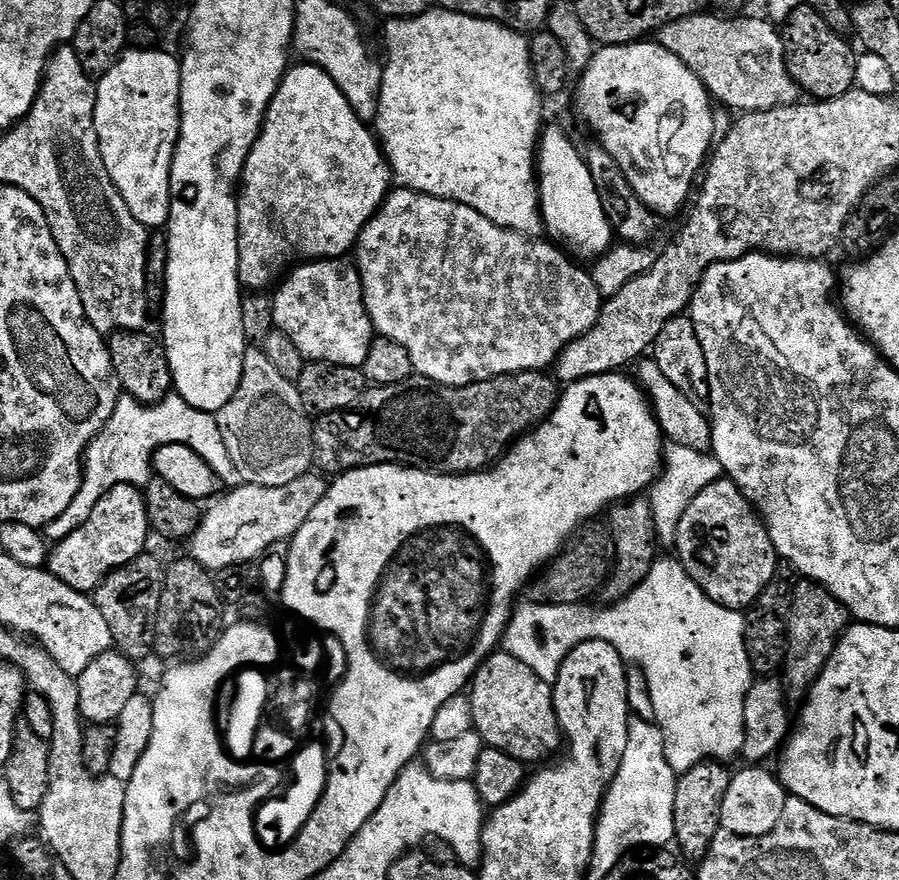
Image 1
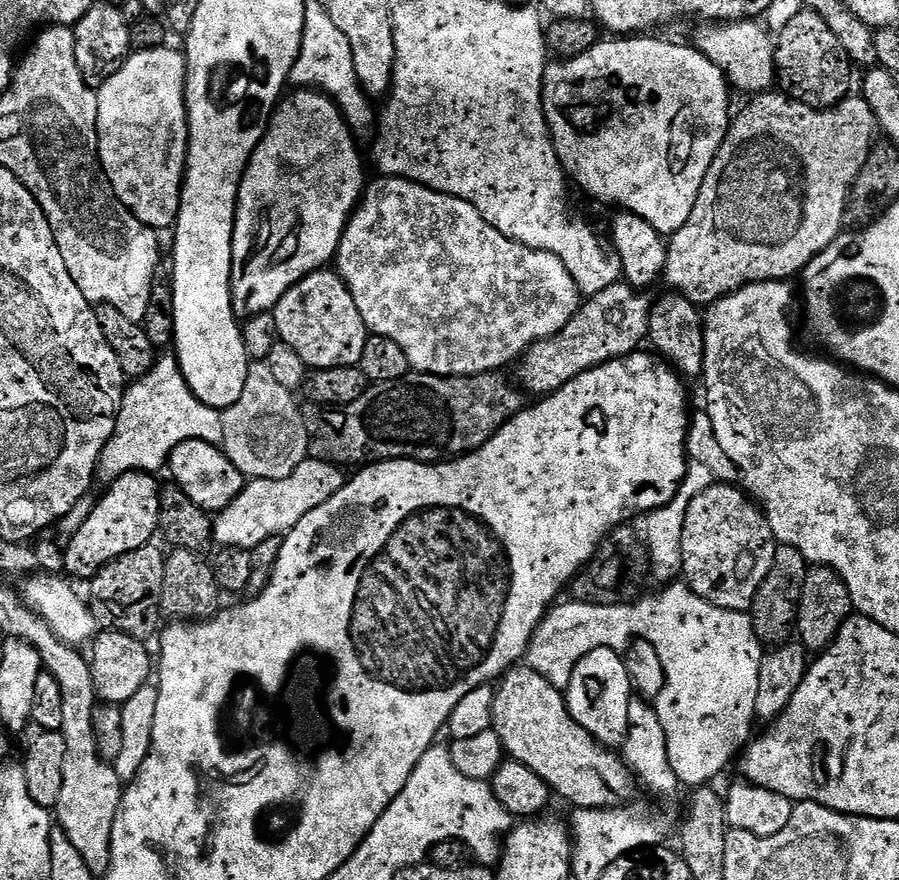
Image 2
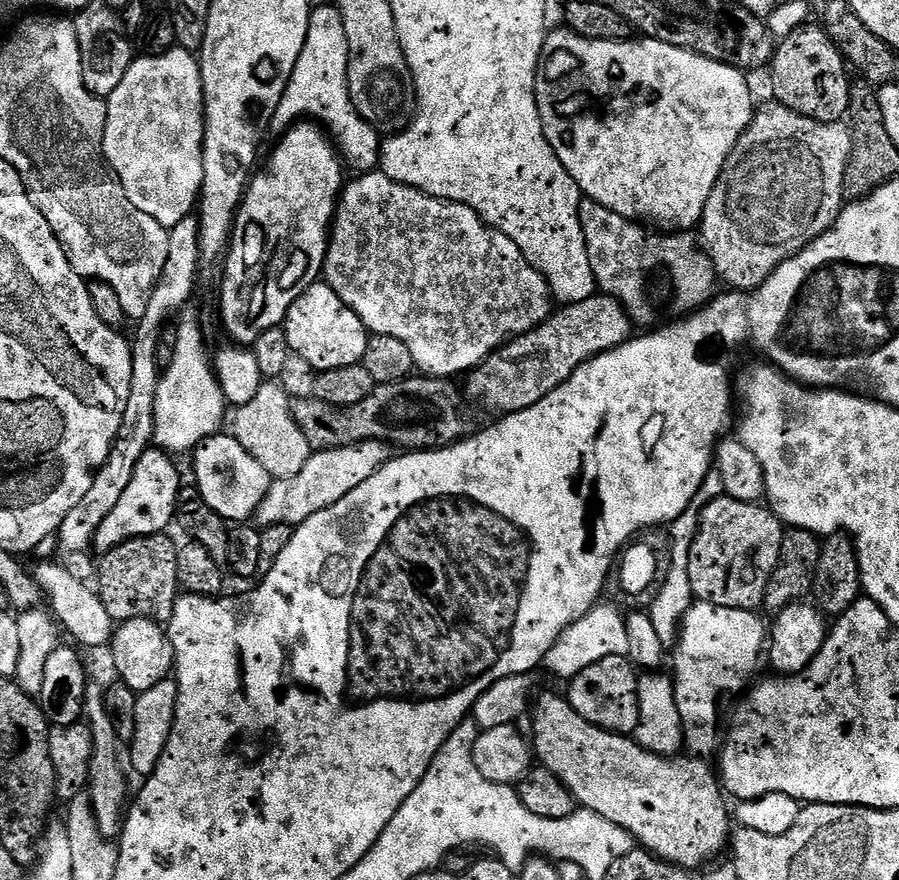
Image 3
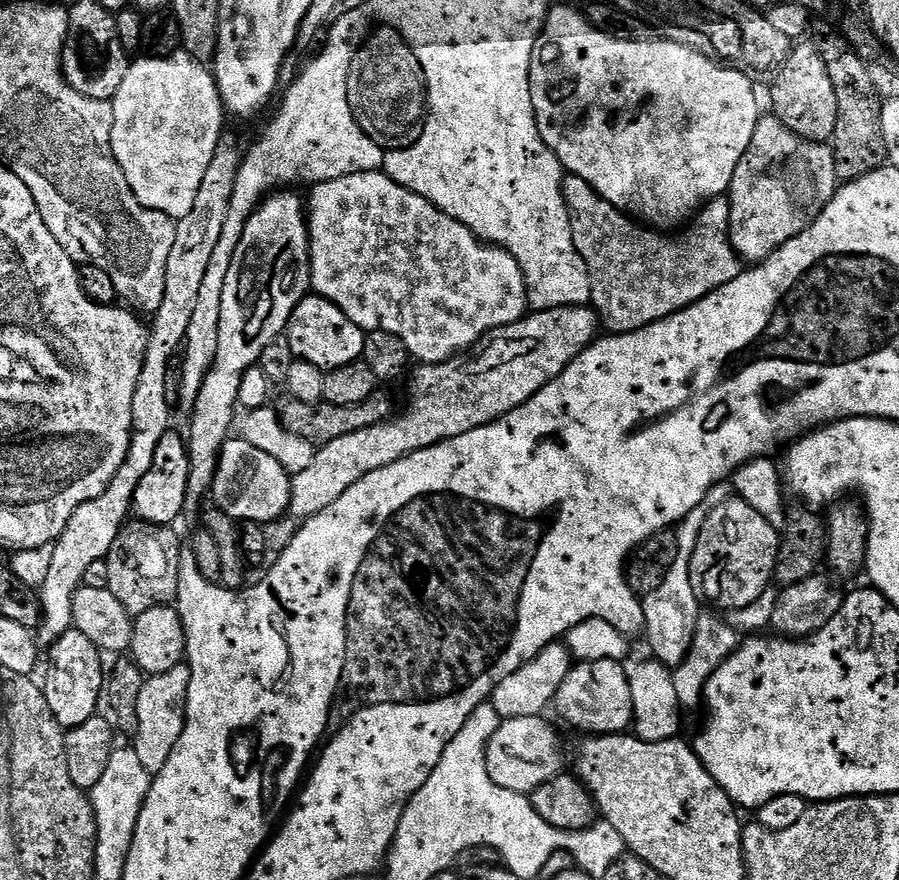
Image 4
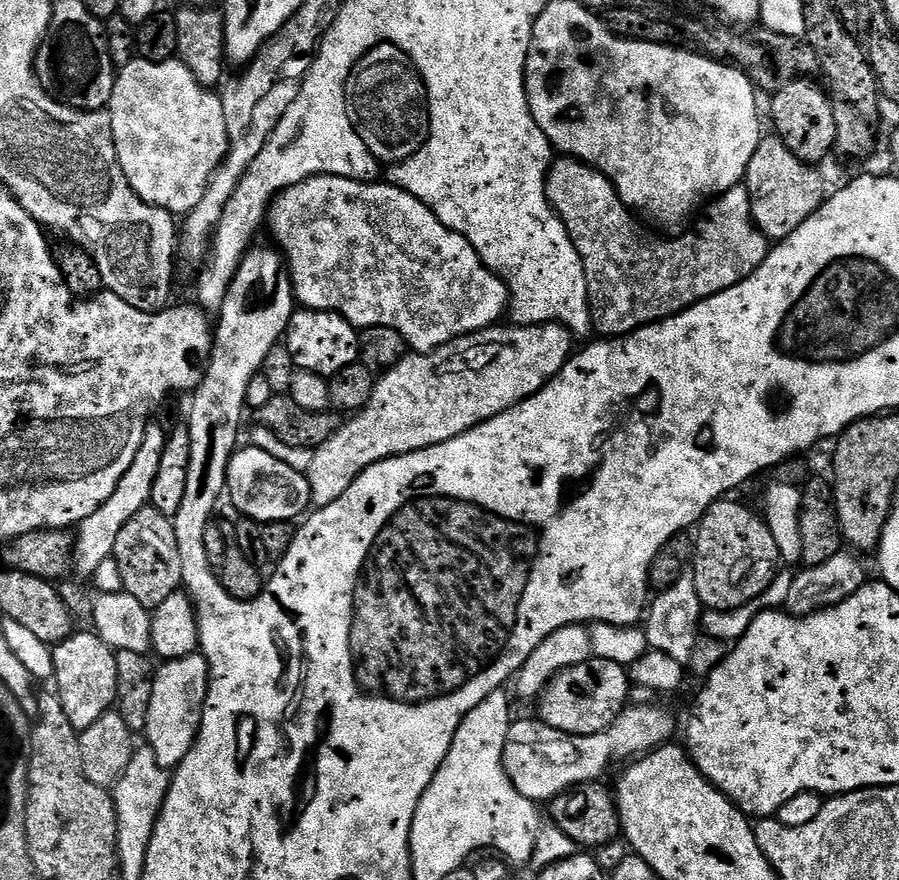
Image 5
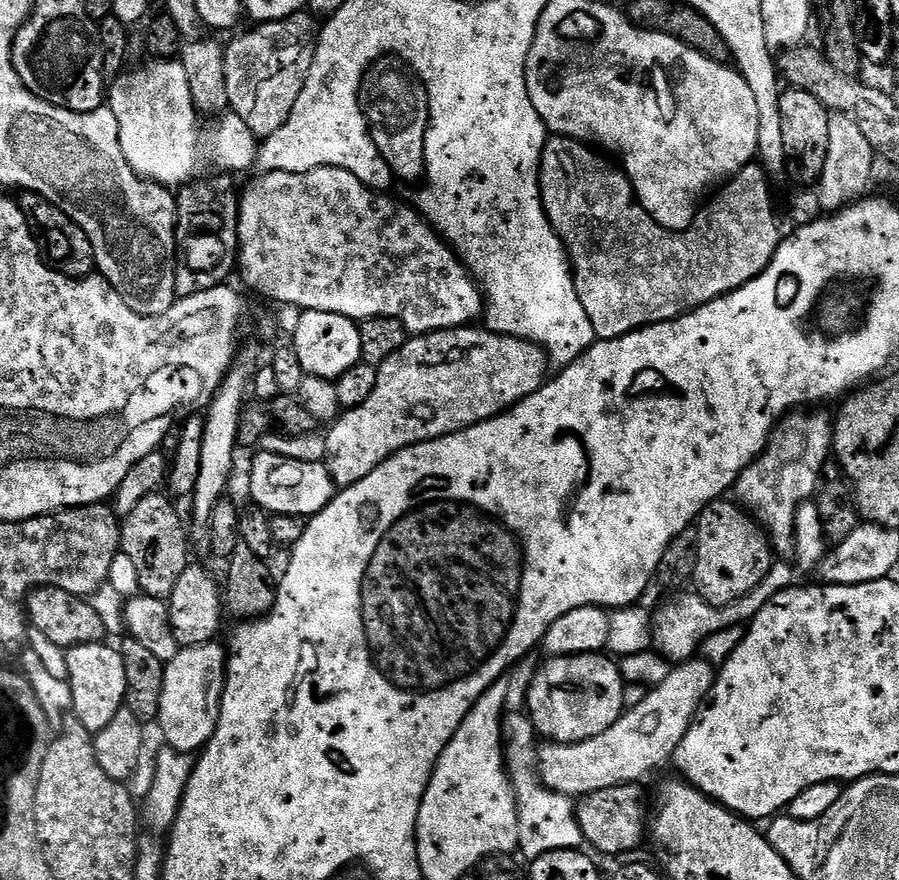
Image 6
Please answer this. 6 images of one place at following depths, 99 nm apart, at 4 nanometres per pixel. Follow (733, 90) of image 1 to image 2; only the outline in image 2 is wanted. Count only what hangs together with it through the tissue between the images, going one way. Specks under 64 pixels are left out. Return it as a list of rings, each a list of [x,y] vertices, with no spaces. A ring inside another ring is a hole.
[[[745,18],[739,22],[724,22],[713,32],[704,36],[704,41],[698,44],[699,51],[723,70],[731,87],[747,94],[759,94],[769,91],[777,79],[776,50],[773,41],[768,41],[769,33],[763,27],[759,28],[757,21]]]

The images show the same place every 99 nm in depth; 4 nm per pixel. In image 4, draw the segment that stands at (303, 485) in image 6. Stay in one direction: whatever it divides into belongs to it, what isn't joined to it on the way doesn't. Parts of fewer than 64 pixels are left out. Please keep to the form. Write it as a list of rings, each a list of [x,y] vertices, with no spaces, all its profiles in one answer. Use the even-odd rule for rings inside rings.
[[[229,438],[220,447],[220,461],[212,483],[210,500],[237,522],[261,526],[288,512],[292,493],[292,476],[270,454],[256,449],[241,438]]]

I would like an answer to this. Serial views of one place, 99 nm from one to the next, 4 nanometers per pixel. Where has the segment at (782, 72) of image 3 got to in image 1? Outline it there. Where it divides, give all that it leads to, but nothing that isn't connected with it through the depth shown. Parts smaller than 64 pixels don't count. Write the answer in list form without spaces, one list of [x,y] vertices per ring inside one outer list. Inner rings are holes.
[[[802,2],[793,10],[782,25],[784,37],[784,61],[790,78],[800,87],[801,93],[808,92],[813,101],[833,100],[851,92],[856,83],[856,62],[858,52],[848,45],[849,41],[830,30],[826,18],[818,14],[807,2]]]

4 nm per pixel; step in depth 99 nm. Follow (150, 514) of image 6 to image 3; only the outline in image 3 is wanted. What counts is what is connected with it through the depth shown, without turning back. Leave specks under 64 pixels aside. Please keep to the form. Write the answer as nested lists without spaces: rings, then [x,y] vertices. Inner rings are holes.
[[[171,535],[135,536],[132,540],[122,542],[116,548],[103,553],[98,560],[98,595],[106,610],[112,615],[113,621],[146,619],[167,622],[172,616],[178,595],[178,562],[176,561],[177,545],[172,544]]]

